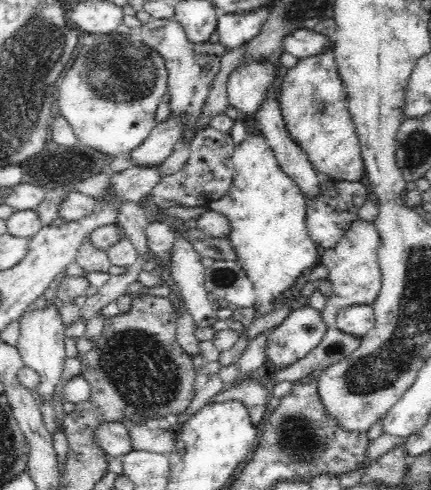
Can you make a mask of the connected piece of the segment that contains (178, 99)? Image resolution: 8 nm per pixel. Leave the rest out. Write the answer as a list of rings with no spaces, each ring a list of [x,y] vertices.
[[[151,17],[146,23],[141,24],[142,42],[154,48],[164,57],[168,69],[168,90],[170,100],[167,104],[170,115],[180,115],[184,119],[184,132],[180,139],[187,144],[192,142],[195,120],[200,116],[202,107],[209,95],[215,76],[221,67],[221,58],[225,53],[222,43],[192,43],[184,31],[184,27],[178,21],[172,19],[155,19]]]

